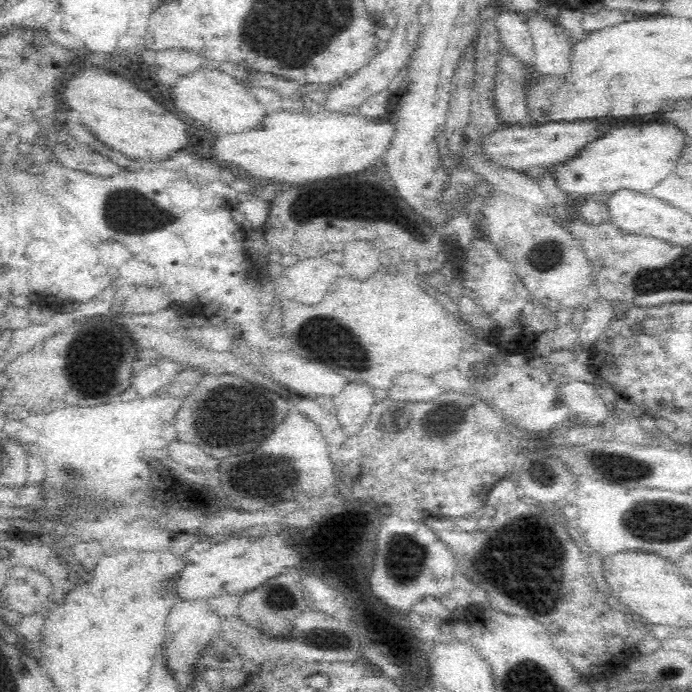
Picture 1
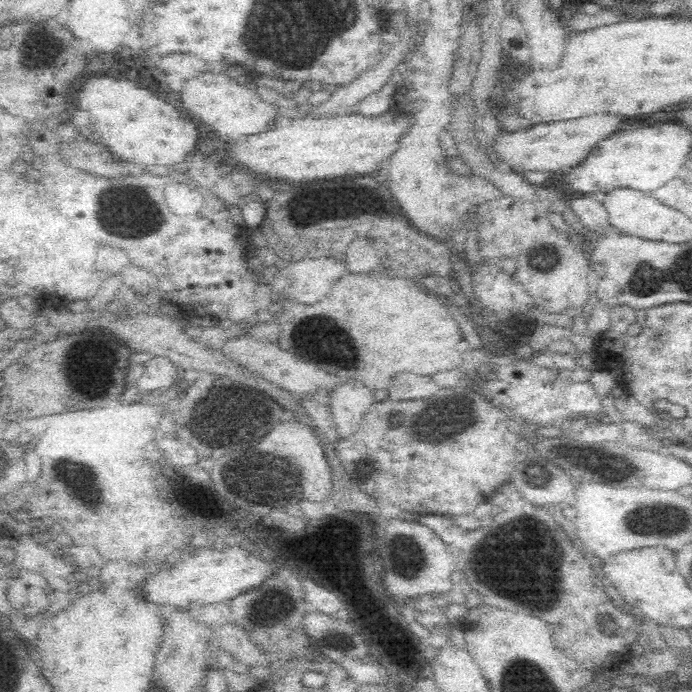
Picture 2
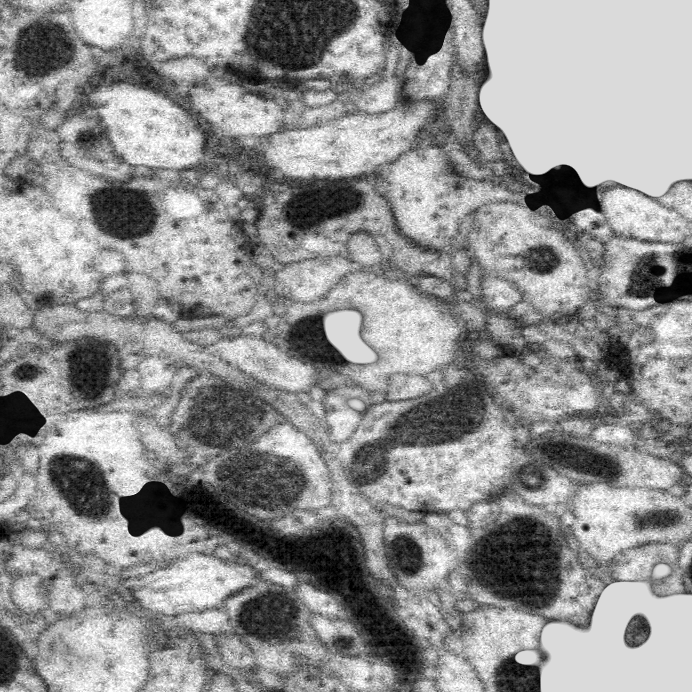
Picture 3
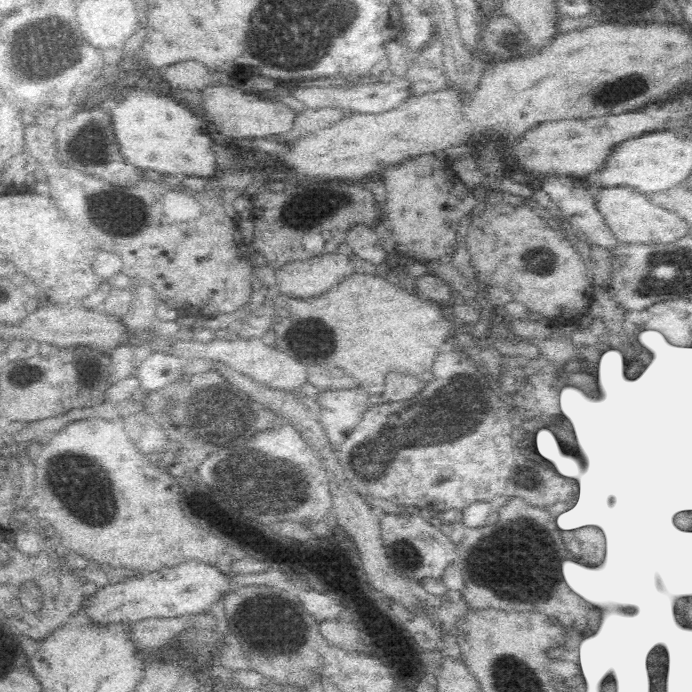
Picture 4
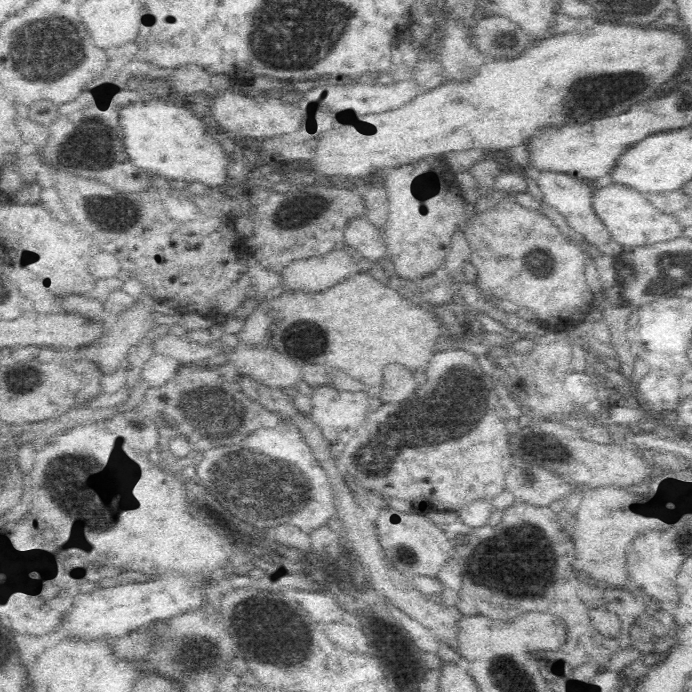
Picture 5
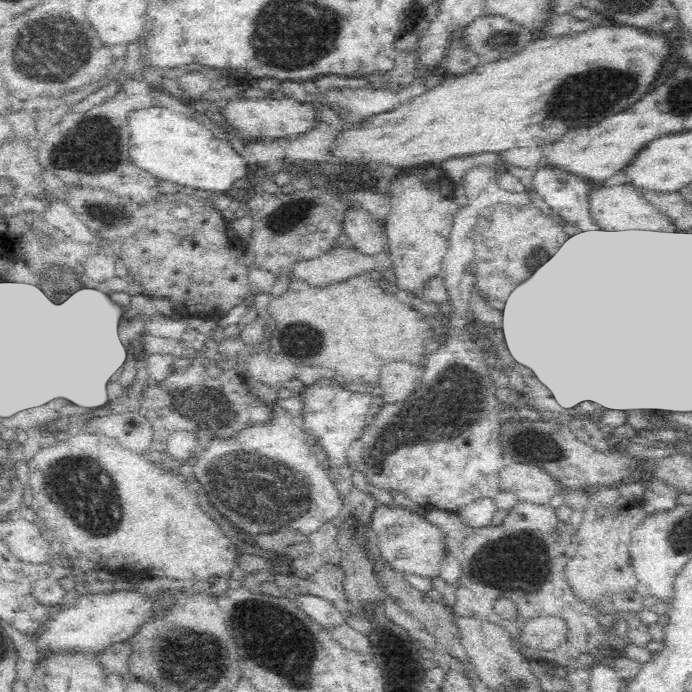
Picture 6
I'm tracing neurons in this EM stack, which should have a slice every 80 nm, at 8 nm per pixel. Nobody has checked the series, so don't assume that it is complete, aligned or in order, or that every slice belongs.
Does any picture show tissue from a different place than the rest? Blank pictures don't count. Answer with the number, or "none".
none

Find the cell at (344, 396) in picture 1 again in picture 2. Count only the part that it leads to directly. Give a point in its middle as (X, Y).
(349, 404)

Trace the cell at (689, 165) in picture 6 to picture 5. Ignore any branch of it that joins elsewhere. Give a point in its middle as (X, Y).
(666, 161)

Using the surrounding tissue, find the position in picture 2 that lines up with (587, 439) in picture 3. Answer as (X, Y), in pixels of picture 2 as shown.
(587, 439)

